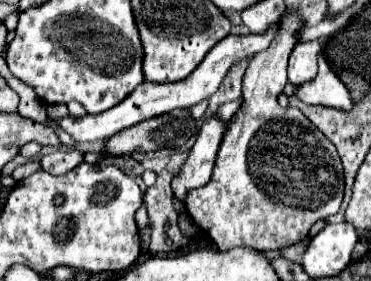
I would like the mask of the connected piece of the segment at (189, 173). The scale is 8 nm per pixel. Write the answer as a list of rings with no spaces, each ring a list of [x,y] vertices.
[[[215,116],[203,124],[201,132],[197,134],[197,142],[191,148],[189,158],[173,176],[171,188],[177,200],[185,202],[191,190],[201,188],[211,180],[211,170],[215,164],[215,154],[219,150],[223,132],[225,132],[225,124]]]

